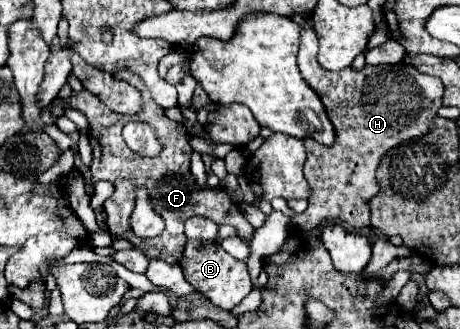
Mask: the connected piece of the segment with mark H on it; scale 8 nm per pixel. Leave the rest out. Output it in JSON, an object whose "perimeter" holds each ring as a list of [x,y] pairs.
{"perimeter":[[[309,24],[301,26],[297,66],[303,80],[321,98],[333,128],[337,128],[337,138],[331,146],[305,140],[305,180],[311,188],[309,208],[291,216],[291,220],[293,224],[297,222],[301,230],[313,230],[323,224],[325,218],[341,218],[353,228],[367,228],[369,198],[373,198],[379,188],[375,180],[379,160],[389,148],[403,140],[419,138],[429,130],[429,122],[441,108],[441,80],[421,74],[403,62],[397,66],[365,66],[359,72],[353,68],[341,72],[321,70],[317,64],[317,36]]]}

